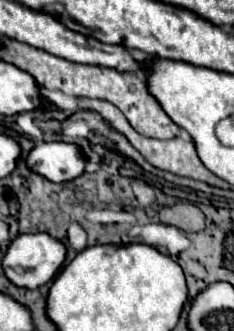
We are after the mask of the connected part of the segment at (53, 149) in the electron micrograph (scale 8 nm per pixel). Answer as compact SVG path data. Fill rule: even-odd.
M40 143L26 157L26 167L52 183L76 179L84 173L86 163L82 151L70 143Z

